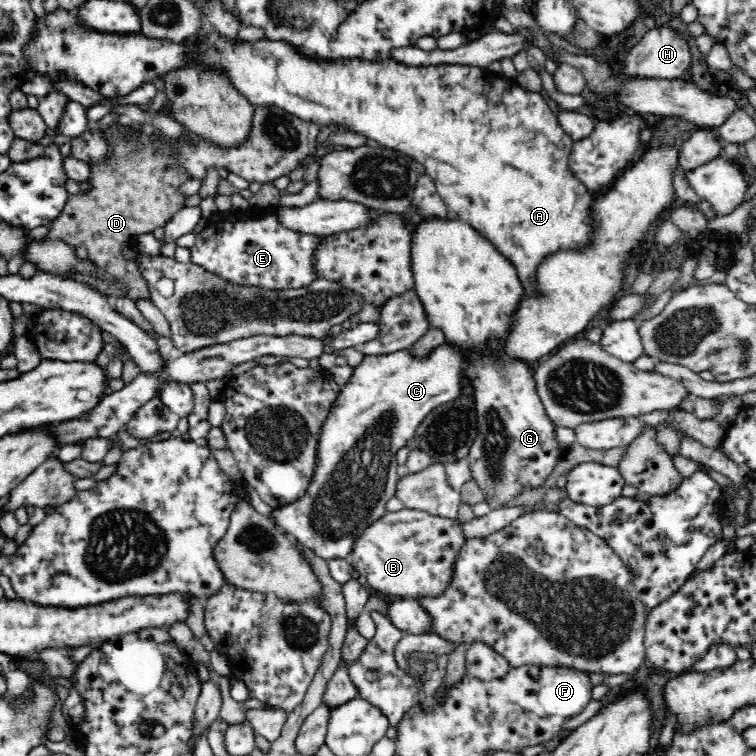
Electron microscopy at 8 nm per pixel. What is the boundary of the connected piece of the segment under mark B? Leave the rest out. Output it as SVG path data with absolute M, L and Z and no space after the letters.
M403 508L399 512L387 512L360 534L350 556L352 567L378 595L404 600L417 600L422 596L436 598L450 586L454 562L466 541L463 524L458 519Z

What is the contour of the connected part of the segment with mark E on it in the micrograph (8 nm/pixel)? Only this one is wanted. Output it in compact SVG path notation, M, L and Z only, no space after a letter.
M276 207L268 212L258 211L216 211L202 231L195 236L194 245L189 248L191 261L206 269L209 273L220 275L222 279L234 282L238 285L252 285L266 287L266 289L290 290L308 286L317 278L317 272L313 268L313 256L315 248L319 245L322 236L315 234L302 234L284 228L275 215Z

